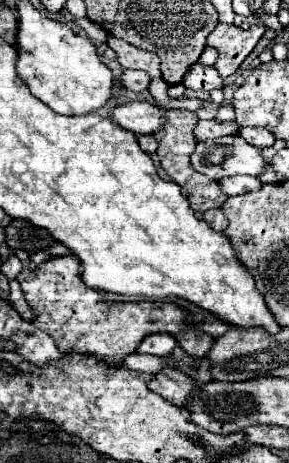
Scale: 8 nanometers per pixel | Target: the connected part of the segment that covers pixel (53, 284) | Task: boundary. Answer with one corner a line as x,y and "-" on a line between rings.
73,254
51,258
51,260
43,262
37,270
23,268
19,272
17,280
21,284
25,300
37,312
35,326
39,326
43,332
47,332
55,340
59,350
63,350
63,354
77,352
77,354
87,354
87,356
99,356
109,364
121,366
127,356
137,352
137,348
145,336
161,334
161,332
177,336
179,332
189,328
189,320
187,320
189,312
171,302
105,302
105,300
101,300
97,290
85,286
83,278
81,278
81,262

